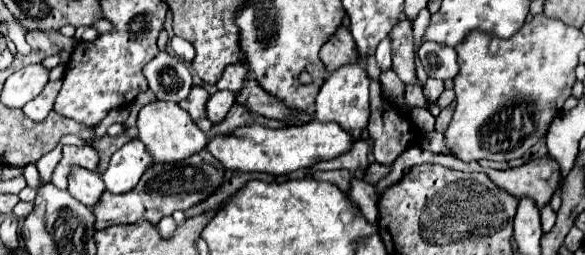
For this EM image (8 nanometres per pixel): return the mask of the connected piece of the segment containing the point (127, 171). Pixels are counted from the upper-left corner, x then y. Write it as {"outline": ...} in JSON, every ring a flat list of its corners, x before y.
{"outline":[[139,139,125,143,109,161,107,171,101,173,107,191,111,193,127,193,131,191,141,175,153,165,151,153,147,153,145,145]]}

